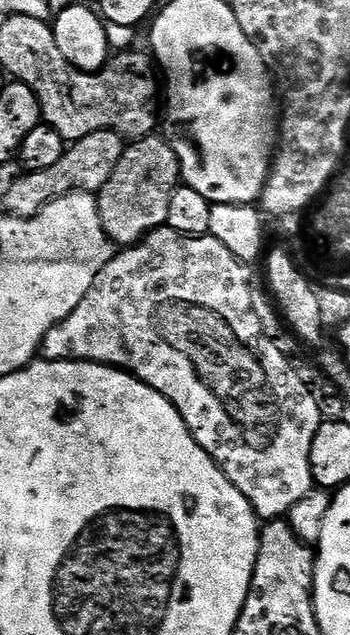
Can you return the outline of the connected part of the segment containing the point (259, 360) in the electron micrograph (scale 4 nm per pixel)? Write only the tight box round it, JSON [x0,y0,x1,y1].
[40,224,322,520]

